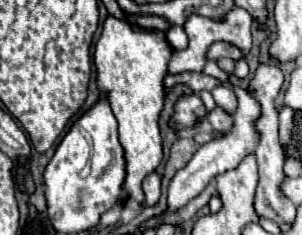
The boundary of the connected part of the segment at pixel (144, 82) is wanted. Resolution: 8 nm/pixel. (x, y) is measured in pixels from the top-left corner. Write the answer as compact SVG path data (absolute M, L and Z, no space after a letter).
M108 17L104 21L104 31L96 43L94 65L96 65L96 85L100 95L110 103L112 113L118 121L118 135L124 147L126 159L126 179L122 183L124 205L128 201L144 203L142 181L150 175L162 161L162 139L158 131L158 117L164 105L164 77L168 73L172 49L166 43L164 33L134 31L128 23Z

